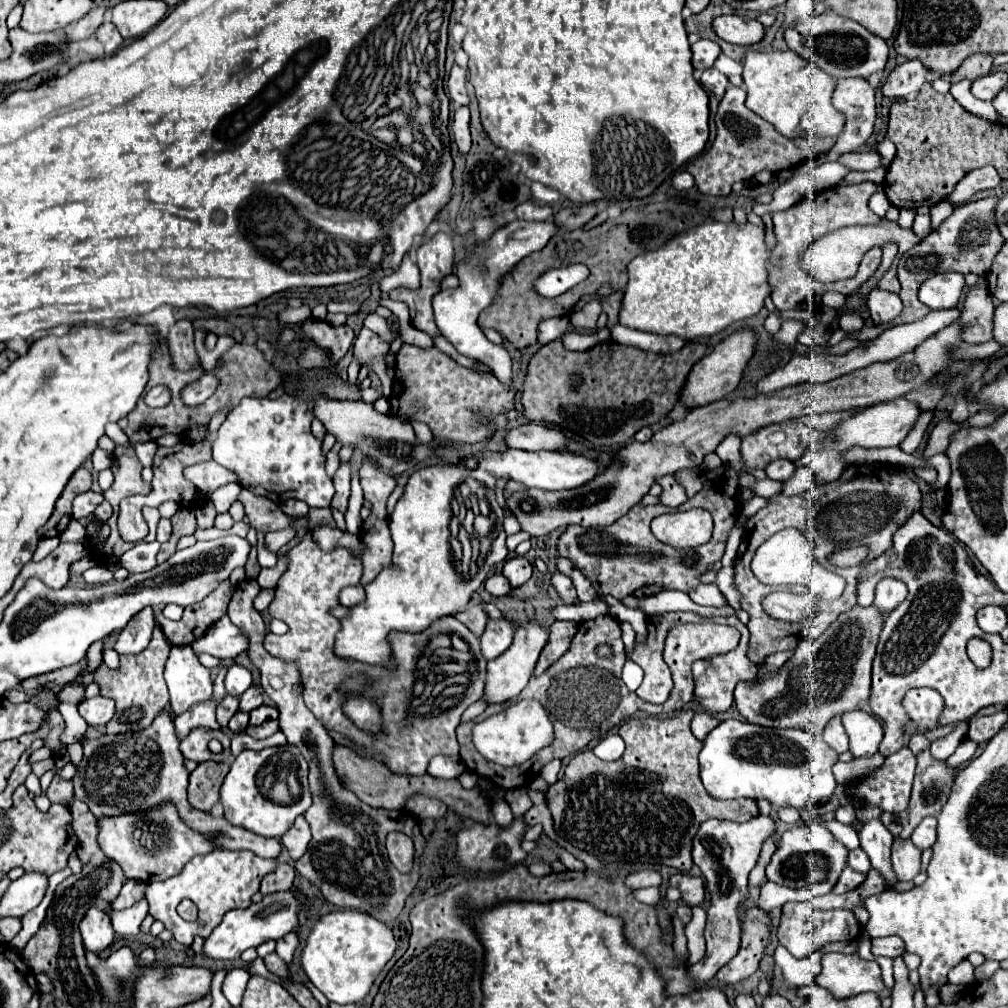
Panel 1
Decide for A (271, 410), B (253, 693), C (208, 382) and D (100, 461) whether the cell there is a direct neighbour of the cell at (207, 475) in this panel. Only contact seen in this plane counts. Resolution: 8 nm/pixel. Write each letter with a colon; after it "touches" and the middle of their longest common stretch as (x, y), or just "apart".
A: touches (225, 468)
B: apart
C: apart
D: apart

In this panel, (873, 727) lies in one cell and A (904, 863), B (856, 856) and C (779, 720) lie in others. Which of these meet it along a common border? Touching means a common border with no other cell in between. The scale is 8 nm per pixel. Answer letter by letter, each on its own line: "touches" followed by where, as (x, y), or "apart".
A: apart
B: apart
C: touches (851, 709)

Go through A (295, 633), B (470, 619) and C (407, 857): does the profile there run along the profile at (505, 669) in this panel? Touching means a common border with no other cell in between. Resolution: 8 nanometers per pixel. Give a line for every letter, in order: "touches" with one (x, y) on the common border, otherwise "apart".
A: touches (485, 679)
B: apart
C: apart

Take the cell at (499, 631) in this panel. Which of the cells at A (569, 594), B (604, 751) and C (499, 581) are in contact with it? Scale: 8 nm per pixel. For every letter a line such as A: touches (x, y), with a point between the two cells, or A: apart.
A: apart
B: apart
C: apart

